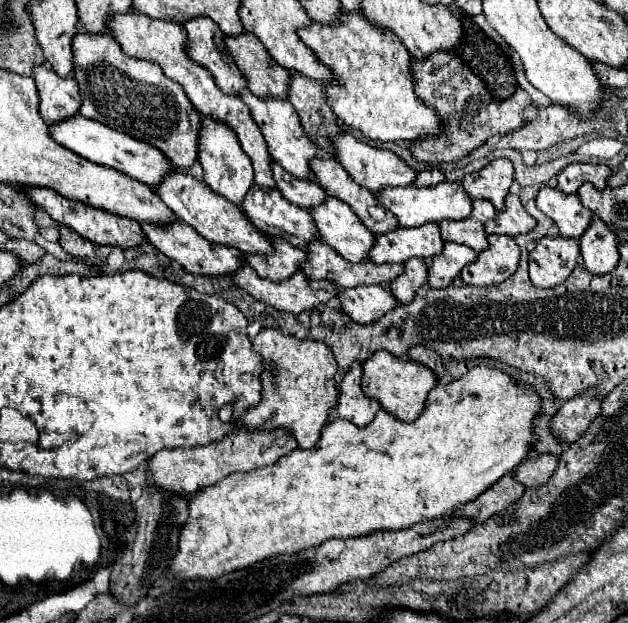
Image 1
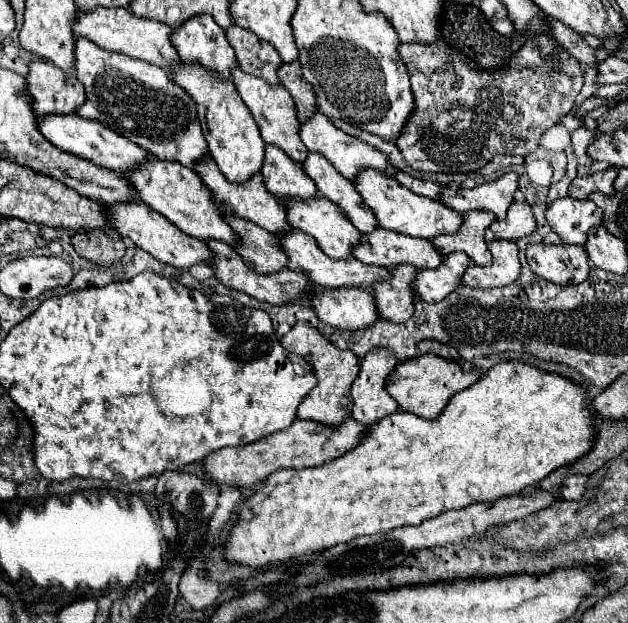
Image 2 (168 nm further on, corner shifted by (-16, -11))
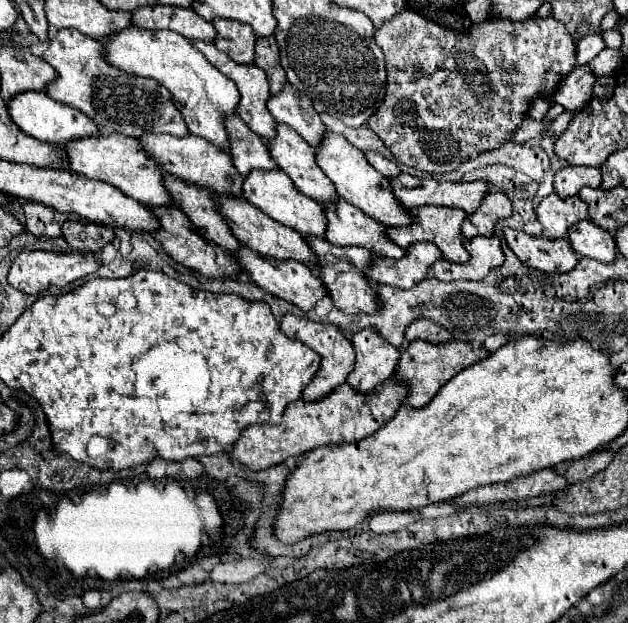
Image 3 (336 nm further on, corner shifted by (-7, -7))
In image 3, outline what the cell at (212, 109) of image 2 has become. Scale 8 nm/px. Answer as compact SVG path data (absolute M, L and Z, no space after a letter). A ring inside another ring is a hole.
M129 27L115 33L109 41L105 39L101 43L111 65L133 75L151 77L171 91L175 105L183 113L189 133L207 139L223 151L229 151L231 141L227 135L225 119L229 115L235 115L235 107L239 105L239 91L235 83L231 83L231 79L227 79L219 69L207 63L207 59L201 55L199 49L195 49L189 39L167 29L147 31L141 27Z

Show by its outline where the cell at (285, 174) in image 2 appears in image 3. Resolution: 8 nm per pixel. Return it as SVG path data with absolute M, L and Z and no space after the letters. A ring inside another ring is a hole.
M231 115L227 121L227 133L231 137L231 157L237 171L245 177L251 171L275 171L279 165L271 159L267 151L267 143L255 135L247 123L243 123L237 115Z

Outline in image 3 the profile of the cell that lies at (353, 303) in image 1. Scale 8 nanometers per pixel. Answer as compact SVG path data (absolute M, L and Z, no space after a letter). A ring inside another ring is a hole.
M247 245L241 247L243 251L239 251L235 257L239 259L239 263L243 263L245 271L249 273L249 277L265 291L297 305L303 313L309 313L315 309L315 305L323 299L323 297L329 297L329 291L327 287L323 285L323 281L309 269L305 267L303 263L297 263L297 261L275 261L275 259L269 259L269 257L261 257L259 253L251 251Z

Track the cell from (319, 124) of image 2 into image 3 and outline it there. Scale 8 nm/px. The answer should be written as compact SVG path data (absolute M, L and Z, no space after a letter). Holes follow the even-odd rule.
M285 85L279 95L271 95L267 109L277 123L289 125L311 147L319 147L319 139L323 139L323 131L327 131L327 127L313 109L311 99L303 97L293 85Z

